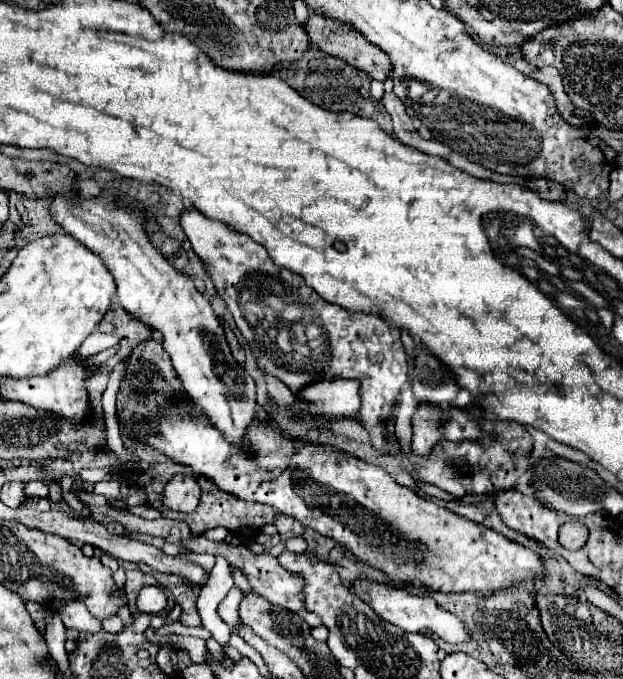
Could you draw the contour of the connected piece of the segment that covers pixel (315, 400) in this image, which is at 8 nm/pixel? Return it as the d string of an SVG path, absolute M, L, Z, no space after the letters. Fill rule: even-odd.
M320 379L304 385L296 399L306 403L310 411L320 411L336 419L354 417L360 409L360 383L356 379Z

